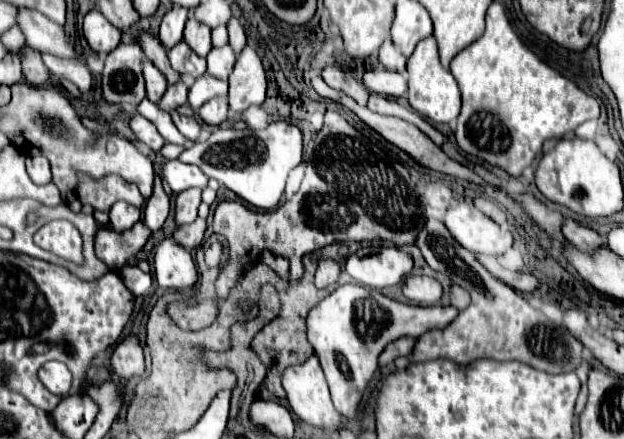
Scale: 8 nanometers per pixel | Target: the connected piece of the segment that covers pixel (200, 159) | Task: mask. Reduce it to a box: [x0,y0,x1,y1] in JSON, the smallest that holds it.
[179,120,301,210]

